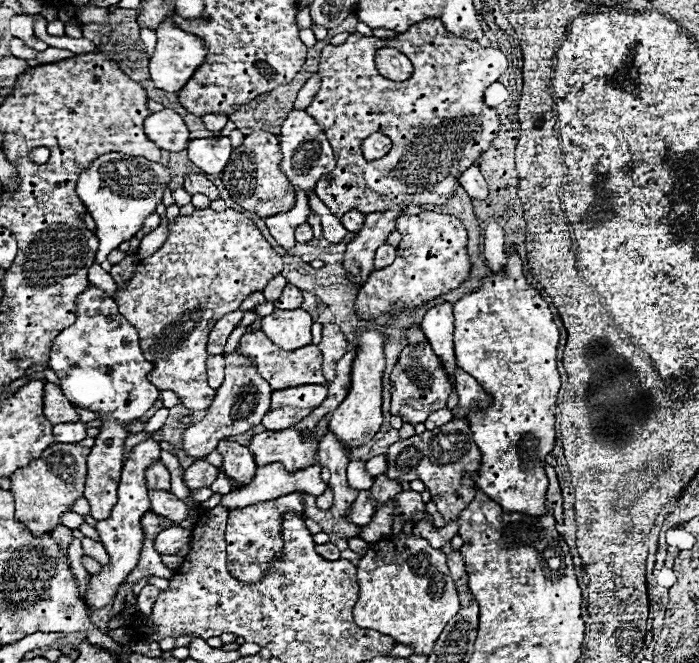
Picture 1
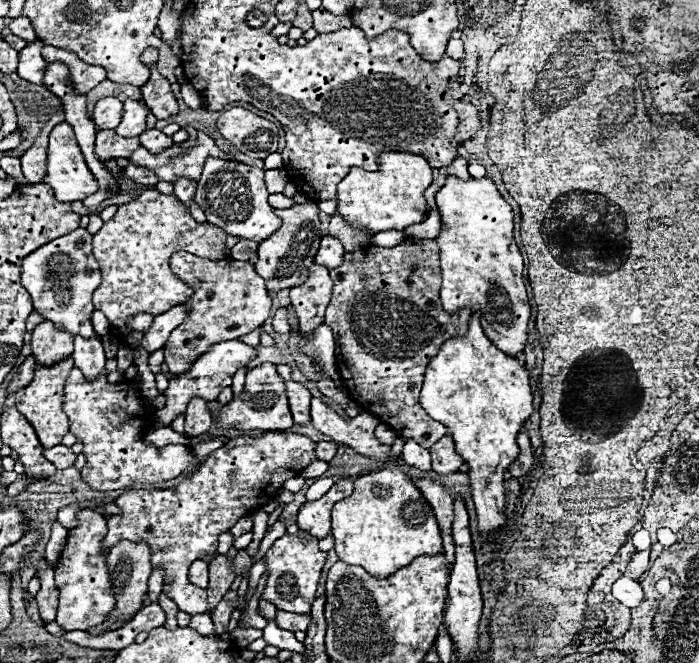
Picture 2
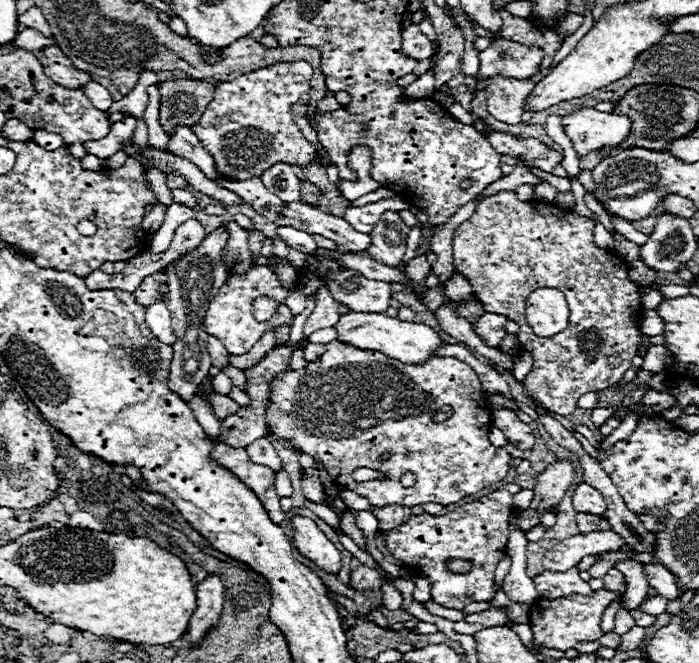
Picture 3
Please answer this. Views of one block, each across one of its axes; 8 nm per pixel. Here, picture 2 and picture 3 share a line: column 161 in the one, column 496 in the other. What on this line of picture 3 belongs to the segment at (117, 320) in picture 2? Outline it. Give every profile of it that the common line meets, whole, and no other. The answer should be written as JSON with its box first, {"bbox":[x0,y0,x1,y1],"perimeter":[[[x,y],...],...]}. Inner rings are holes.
{"bbox":[452,190,642,416],"perimeter":[[[502,190],[484,198],[476,206],[474,214],[456,228],[452,238],[454,268],[462,276],[466,276],[472,292],[476,292],[476,298],[482,302],[484,310],[502,314],[520,326],[518,344],[534,358],[532,370],[522,382],[524,392],[534,404],[540,404],[548,408],[548,412],[560,416],[572,414],[582,394],[606,390],[618,384],[624,378],[624,372],[630,368],[638,344],[642,342],[638,332],[638,320],[642,310],[638,284],[630,280],[626,260],[618,258],[614,252],[596,248],[592,240],[592,230],[594,222],[590,218],[578,216],[574,210],[558,208],[548,202],[522,202],[514,192]],[[546,286],[564,292],[570,308],[570,322],[564,332],[550,338],[540,338],[526,324],[524,304],[530,292]]]}

